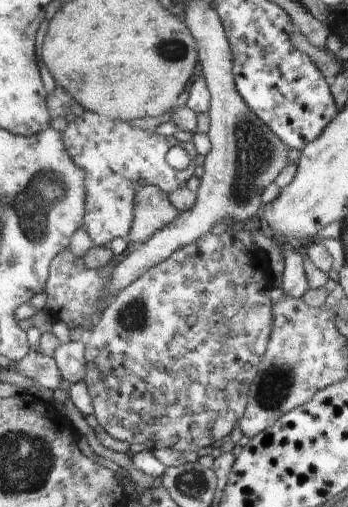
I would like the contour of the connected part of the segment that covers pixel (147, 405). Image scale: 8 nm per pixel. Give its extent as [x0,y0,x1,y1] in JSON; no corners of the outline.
[83,225,274,452]

